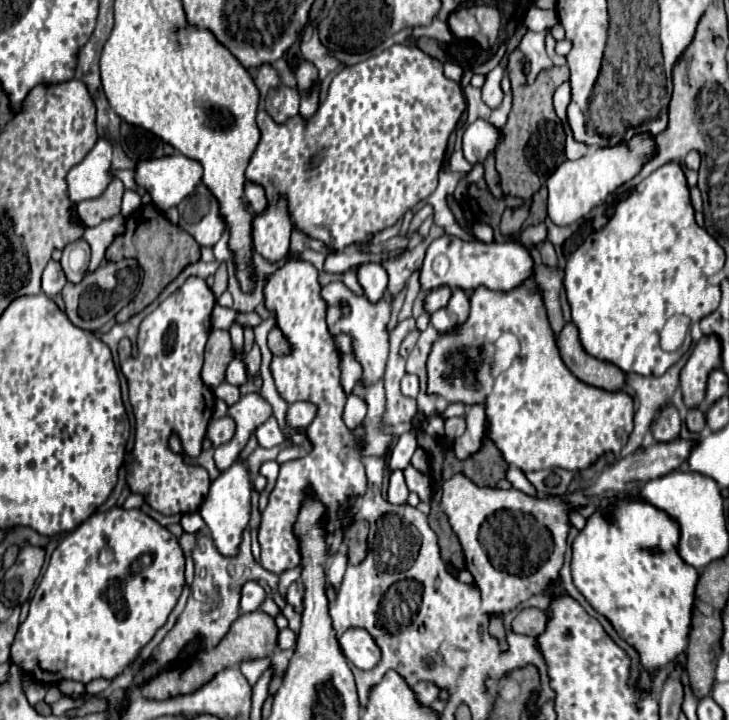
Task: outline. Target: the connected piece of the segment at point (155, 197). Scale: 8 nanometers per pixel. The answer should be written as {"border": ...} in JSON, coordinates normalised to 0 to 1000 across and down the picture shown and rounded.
{"border":[[[233,215],[187,229],[187,254],[198,260],[214,290],[244,285],[277,249],[277,229],[252,215]]]}

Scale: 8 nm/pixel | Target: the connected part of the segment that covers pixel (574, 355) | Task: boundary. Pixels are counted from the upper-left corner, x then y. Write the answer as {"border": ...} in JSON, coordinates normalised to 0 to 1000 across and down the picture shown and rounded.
{"border":[[[776,449],[771,454],[771,460],[765,463],[763,468],[763,476],[765,476],[765,485],[768,485],[768,493],[771,493],[771,501],[776,504],[776,510],[801,532],[807,535],[815,535],[815,538],[823,538],[823,540],[831,540],[831,543],[848,543],[848,540],[856,540],[859,538],[859,521],[845,510],[845,507],[837,507],[834,501],[820,501],[818,496],[809,496],[801,485],[798,485],[798,476],[793,474],[793,457],[787,457],[787,449]]]}

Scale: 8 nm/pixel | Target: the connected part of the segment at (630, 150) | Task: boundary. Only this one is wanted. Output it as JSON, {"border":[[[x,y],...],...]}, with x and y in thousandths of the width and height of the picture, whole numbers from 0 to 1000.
{"border":[[[881,182],[867,188],[861,196],[834,204],[809,204],[801,218],[790,224],[774,224],[752,249],[752,301],[763,313],[782,313],[807,299],[818,285],[826,285],[837,271],[842,271],[848,260],[870,249],[886,224],[897,218],[897,213],[903,213],[897,188]]]}

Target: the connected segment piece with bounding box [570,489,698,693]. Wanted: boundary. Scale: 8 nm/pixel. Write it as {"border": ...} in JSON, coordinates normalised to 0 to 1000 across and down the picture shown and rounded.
{"border":[[[864,679],[856,688],[826,690],[818,710],[804,721],[801,735],[793,738],[785,754],[785,807],[804,835],[840,865],[845,879],[872,901],[881,924],[872,957],[886,963],[897,960],[894,935],[919,924],[944,896],[957,796],[930,771],[930,749],[930,726],[916,713],[908,713],[908,707],[881,696],[872,679]]]}

